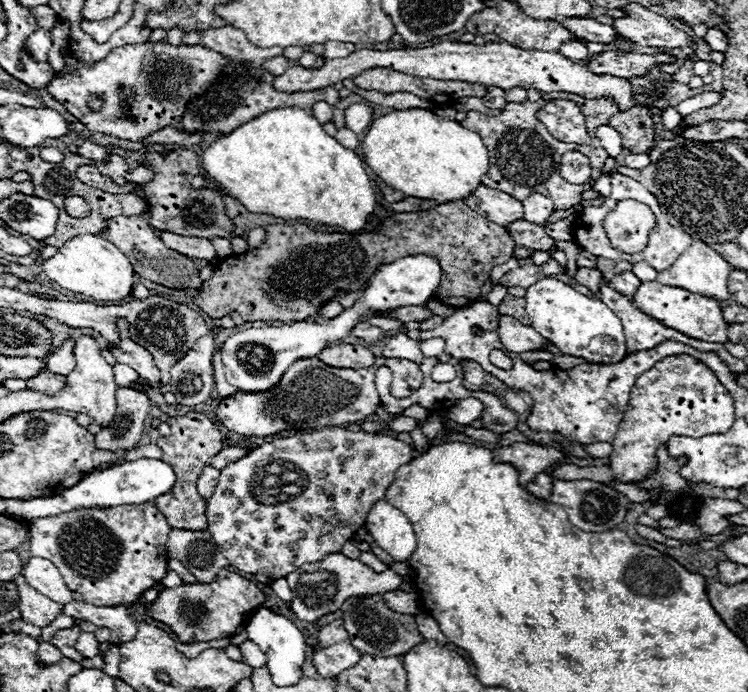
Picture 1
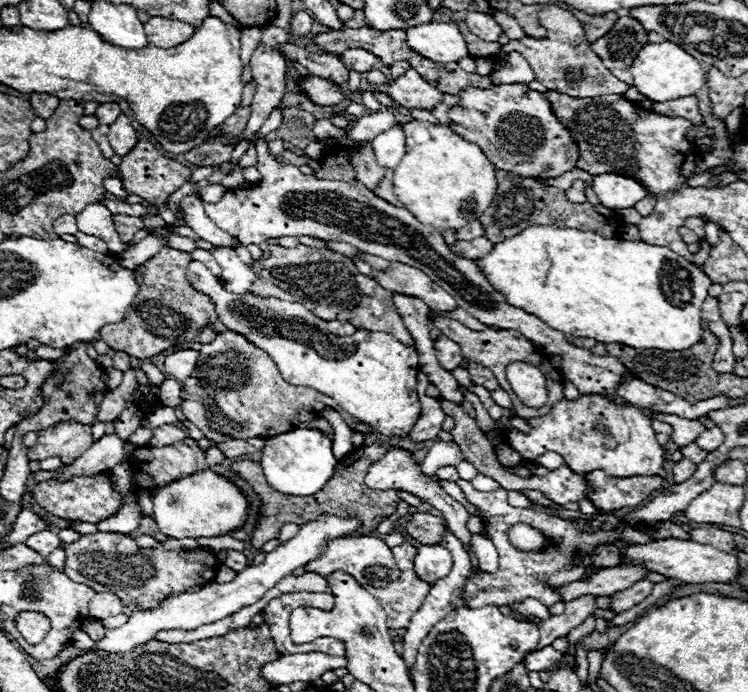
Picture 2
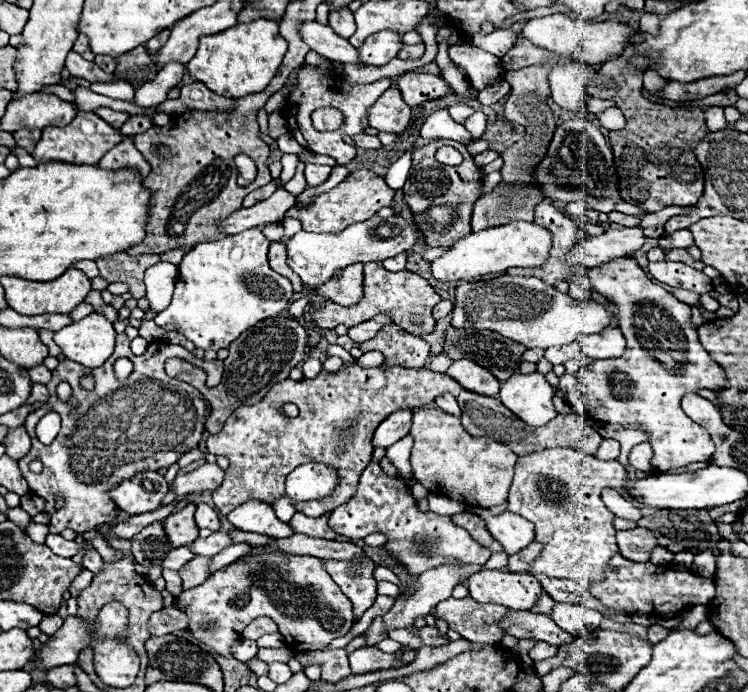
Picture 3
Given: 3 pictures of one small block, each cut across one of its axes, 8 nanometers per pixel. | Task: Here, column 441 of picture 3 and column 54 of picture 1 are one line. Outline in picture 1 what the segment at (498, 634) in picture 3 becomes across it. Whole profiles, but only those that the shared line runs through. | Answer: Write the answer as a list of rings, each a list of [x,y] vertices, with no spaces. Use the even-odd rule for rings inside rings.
[[[22,574],[16,576],[14,584],[18,586],[20,592],[20,620],[44,628],[60,614],[62,606],[36,592],[30,584],[26,584]]]

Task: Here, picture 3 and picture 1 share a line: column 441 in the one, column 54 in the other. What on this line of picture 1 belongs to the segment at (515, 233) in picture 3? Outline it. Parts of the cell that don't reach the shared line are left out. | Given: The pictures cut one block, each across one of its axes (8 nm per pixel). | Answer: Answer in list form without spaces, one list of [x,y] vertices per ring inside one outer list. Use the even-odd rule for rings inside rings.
[[[94,234],[76,236],[64,244],[64,248],[60,248],[54,258],[44,262],[44,272],[58,286],[84,294],[96,302],[126,300],[132,296],[132,286],[136,282],[136,272],[130,260],[112,242]]]

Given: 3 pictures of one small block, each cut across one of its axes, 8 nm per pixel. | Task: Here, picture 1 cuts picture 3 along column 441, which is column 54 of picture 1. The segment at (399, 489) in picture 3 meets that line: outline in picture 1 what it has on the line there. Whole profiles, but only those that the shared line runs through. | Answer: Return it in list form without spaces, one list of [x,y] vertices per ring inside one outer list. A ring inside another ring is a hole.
[[[152,502],[124,504],[116,508],[78,508],[58,516],[34,518],[30,520],[28,542],[30,554],[52,560],[68,588],[80,592],[88,604],[122,606],[138,600],[140,594],[166,576],[166,540],[170,530],[166,518]]]

